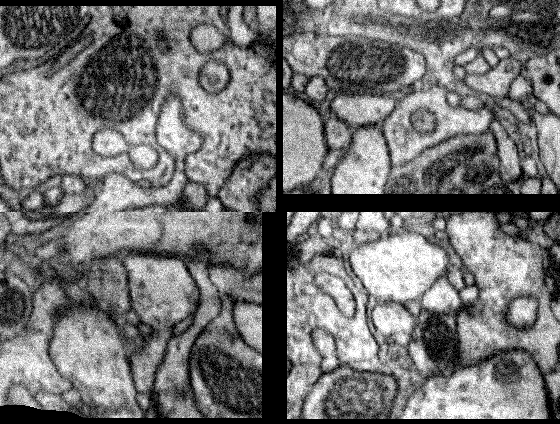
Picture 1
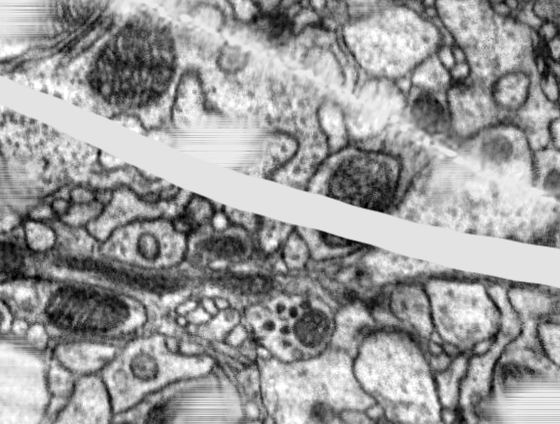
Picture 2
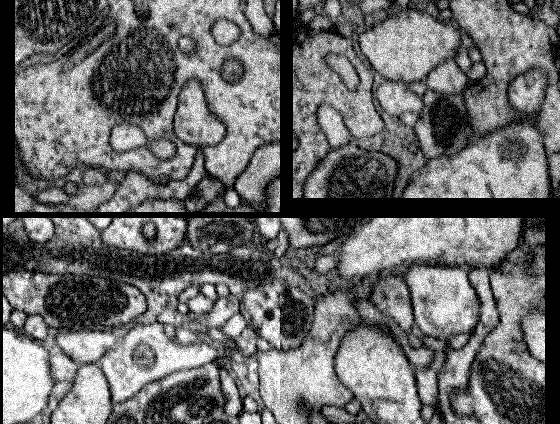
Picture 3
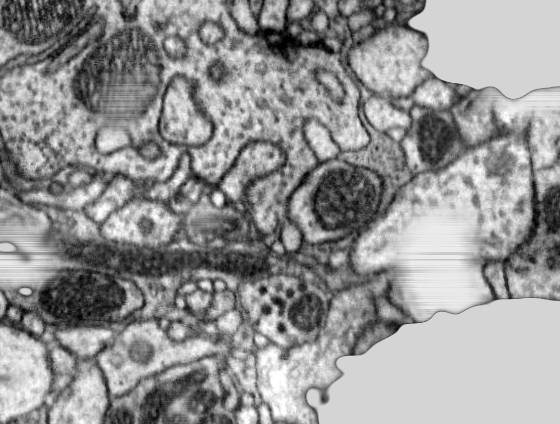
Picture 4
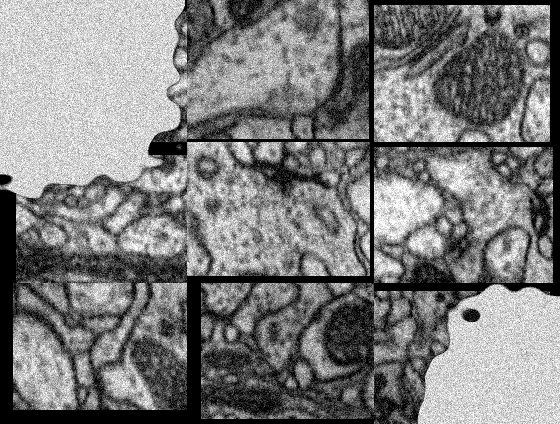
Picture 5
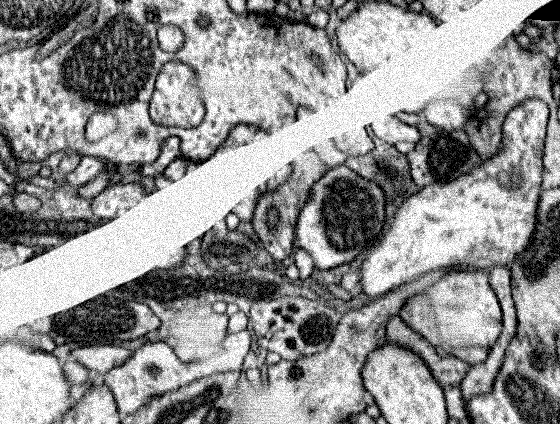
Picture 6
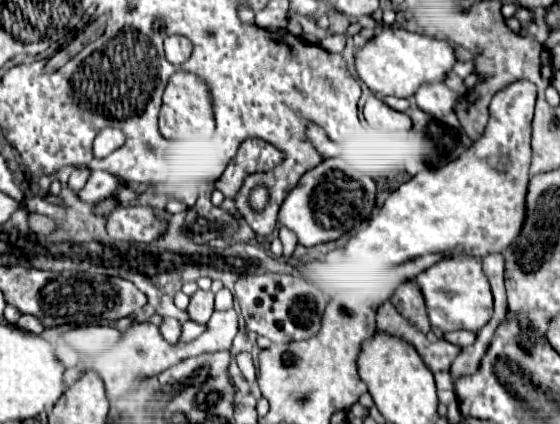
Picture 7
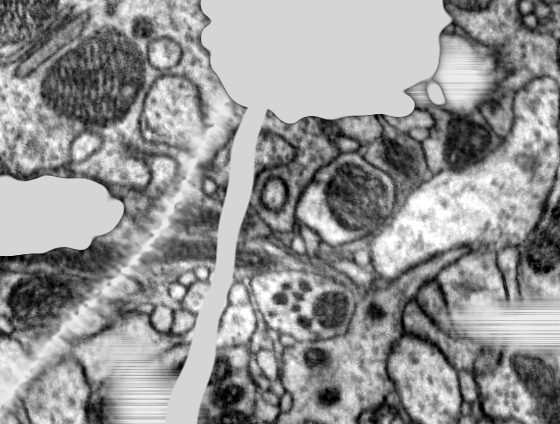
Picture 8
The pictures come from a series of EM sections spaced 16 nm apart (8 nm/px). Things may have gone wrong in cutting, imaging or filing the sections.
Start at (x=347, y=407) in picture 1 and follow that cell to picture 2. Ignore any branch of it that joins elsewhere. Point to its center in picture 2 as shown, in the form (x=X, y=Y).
(x=351, y=188)

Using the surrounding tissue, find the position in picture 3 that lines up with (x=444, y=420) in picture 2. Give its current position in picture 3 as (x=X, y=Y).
(x=422, y=416)

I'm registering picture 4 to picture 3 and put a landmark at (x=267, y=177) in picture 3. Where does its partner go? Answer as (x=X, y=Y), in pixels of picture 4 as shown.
(x=253, y=178)

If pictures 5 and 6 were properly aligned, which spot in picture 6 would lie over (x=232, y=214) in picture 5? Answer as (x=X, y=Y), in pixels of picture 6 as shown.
(x=226, y=66)

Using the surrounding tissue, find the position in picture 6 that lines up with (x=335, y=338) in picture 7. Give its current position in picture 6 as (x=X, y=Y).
(x=343, y=351)

